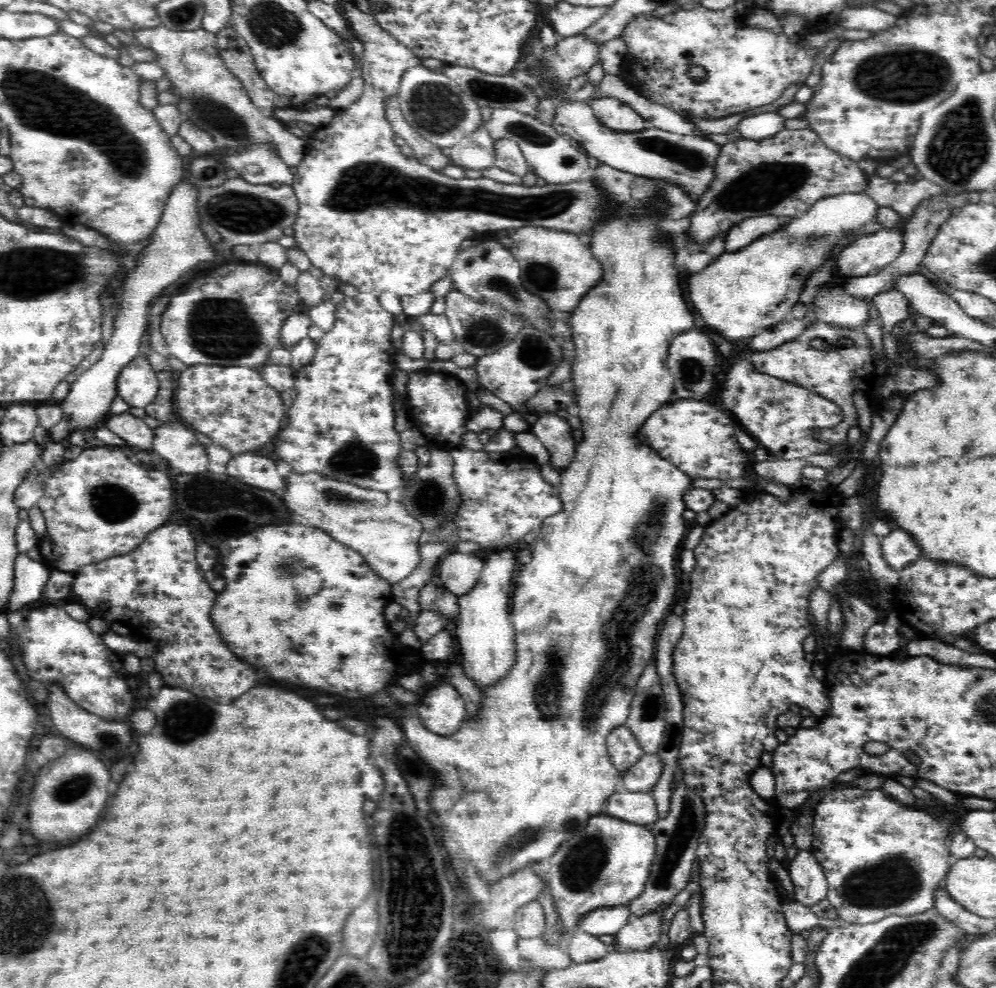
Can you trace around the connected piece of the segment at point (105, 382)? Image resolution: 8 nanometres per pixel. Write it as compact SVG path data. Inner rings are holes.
M186 182L177 184L172 190L162 218L153 231L152 244L146 246L146 250L138 258L138 266L126 278L122 312L118 314L116 324L113 324L113 333L105 344L103 354L88 370L78 376L74 384L71 384L68 396L61 401L62 420L48 429L51 433L51 444L56 440L61 442L64 438L68 438L74 429L83 431L106 420L106 416L110 414L110 404L117 397L117 383L122 370L140 354L138 348L144 332L144 324L147 322L149 306L164 288L178 282L181 276L187 275L197 265L212 261L214 256L212 244L198 230L200 215L196 198L198 198L198 190Z

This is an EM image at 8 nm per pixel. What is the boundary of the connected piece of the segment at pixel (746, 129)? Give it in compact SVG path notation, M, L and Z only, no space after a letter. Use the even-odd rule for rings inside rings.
M762 112L742 118L737 130L740 132L741 139L757 142L758 140L772 139L785 129L786 118L777 112Z

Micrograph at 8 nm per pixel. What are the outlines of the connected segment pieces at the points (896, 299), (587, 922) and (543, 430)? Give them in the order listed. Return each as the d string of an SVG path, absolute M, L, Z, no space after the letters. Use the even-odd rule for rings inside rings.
M886 290L876 293L871 302L878 310L878 322L881 330L895 330L898 322L908 318L911 304L909 300L898 290Z
M626 904L597 908L586 914L578 923L579 932L596 936L601 934L615 935L622 926L627 924L630 917L631 910Z
M541 413L531 422L529 431L542 441L550 453L552 466L559 471L574 460L577 445L572 437L573 429L566 419L554 413Z

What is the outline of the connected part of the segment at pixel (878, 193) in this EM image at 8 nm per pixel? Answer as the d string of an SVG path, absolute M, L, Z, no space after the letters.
M871 175L868 178L866 195L873 198L880 207L891 208L902 220L910 220L920 202L932 196L945 196L946 189L921 177L915 182L894 182L889 178Z

